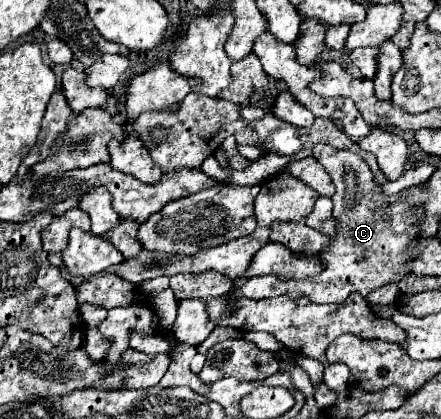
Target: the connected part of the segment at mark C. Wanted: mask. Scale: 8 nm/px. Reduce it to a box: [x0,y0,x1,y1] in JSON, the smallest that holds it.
[228,144,420,304]

